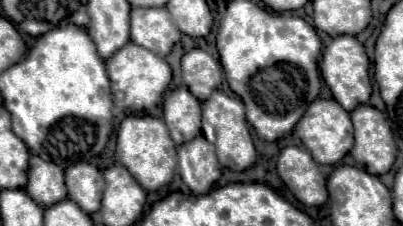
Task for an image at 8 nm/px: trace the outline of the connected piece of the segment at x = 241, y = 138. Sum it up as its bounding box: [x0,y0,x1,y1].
[203,90,255,172]

